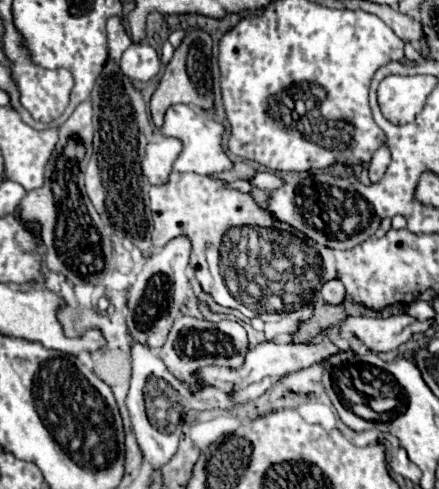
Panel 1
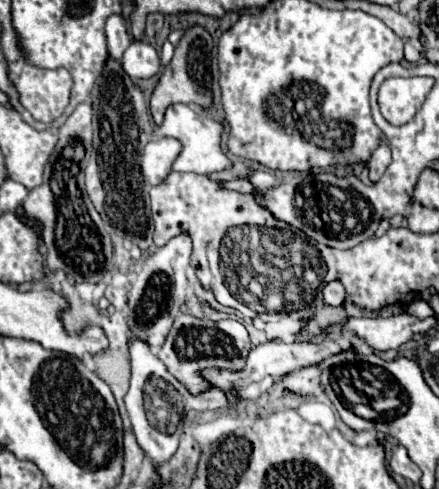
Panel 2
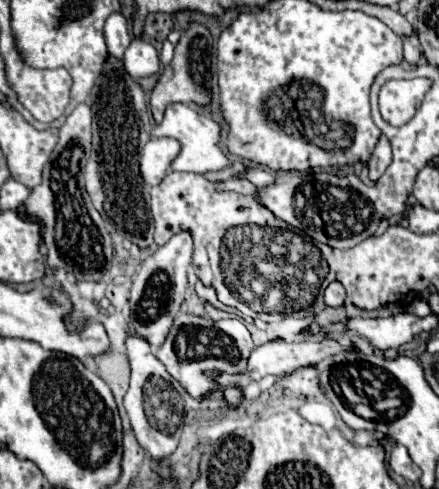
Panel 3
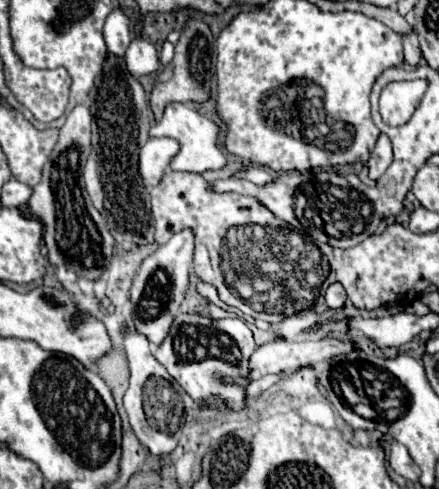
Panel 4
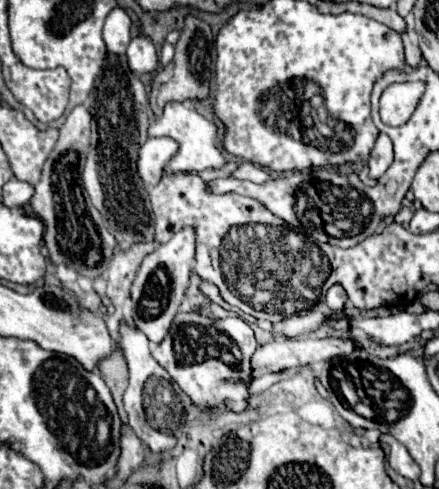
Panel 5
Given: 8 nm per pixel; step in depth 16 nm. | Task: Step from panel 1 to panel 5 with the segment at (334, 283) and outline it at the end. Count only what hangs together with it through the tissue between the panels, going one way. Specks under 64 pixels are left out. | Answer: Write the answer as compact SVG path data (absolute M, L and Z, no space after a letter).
M334 284L332 288L328 288L328 292L326 292L326 304L328 304L330 310L334 310L334 312L342 310L344 304L346 304L346 300L348 300L348 296L346 296L346 292L344 292L344 288L340 284Z

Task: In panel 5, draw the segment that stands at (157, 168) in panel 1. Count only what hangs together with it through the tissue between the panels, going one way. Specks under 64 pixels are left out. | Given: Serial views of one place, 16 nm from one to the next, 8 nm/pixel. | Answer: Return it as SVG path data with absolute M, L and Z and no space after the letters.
M148 138L138 154L138 174L146 184L158 184L168 160L178 152L178 144L172 138Z

